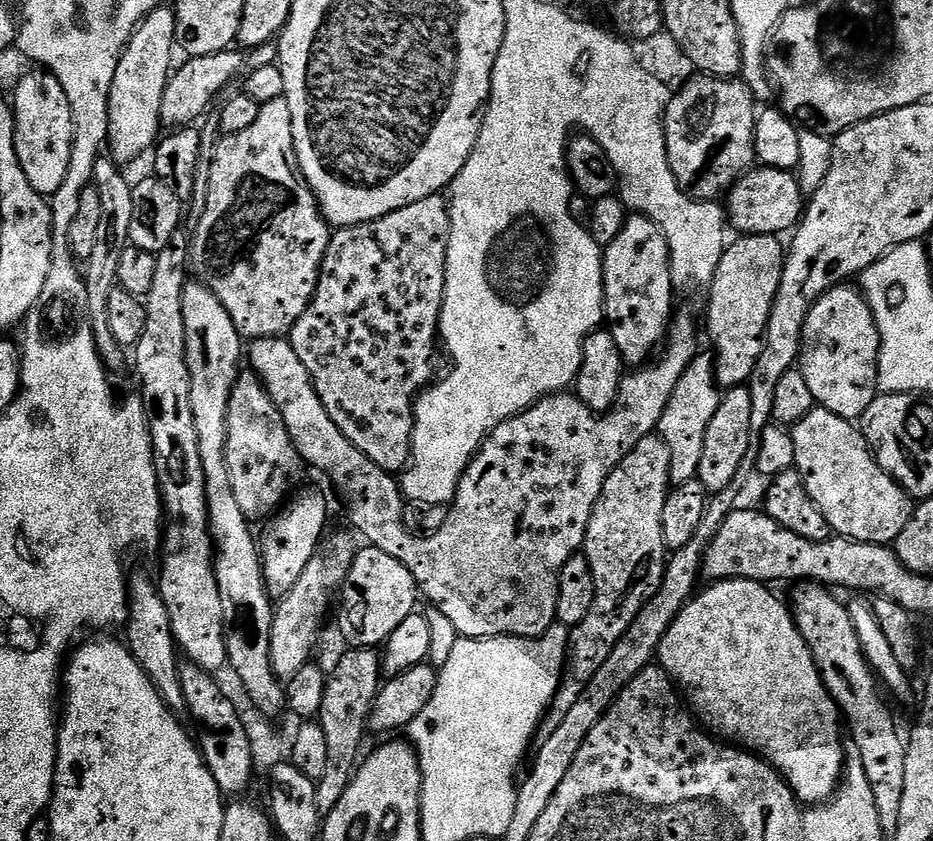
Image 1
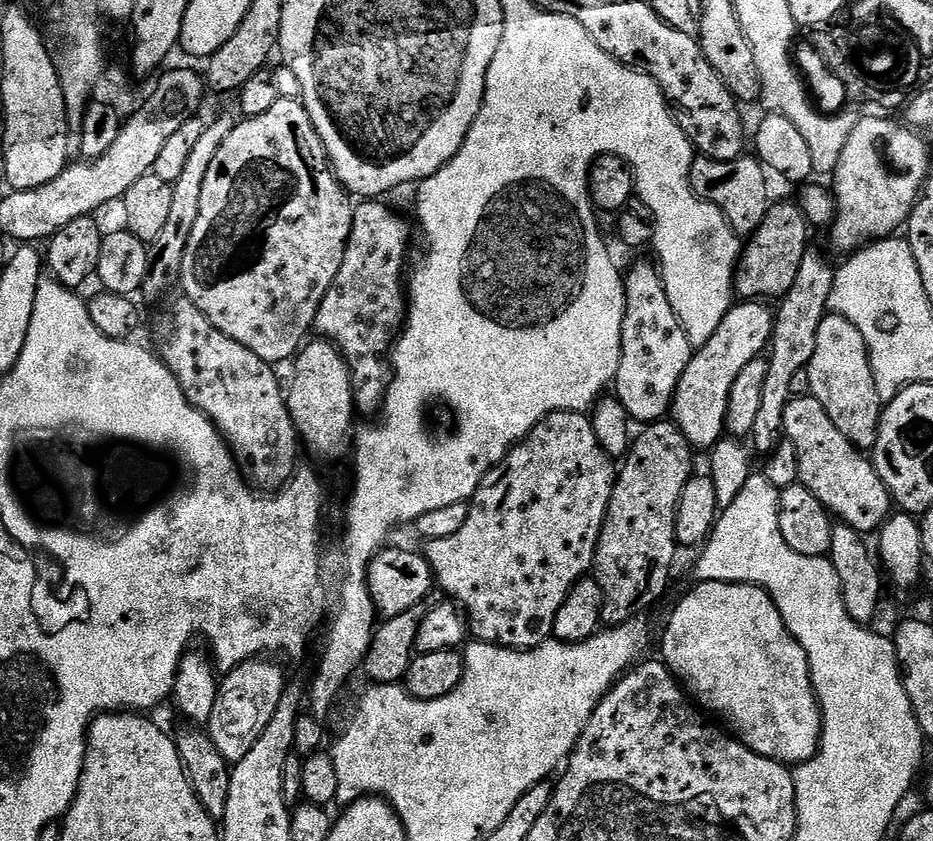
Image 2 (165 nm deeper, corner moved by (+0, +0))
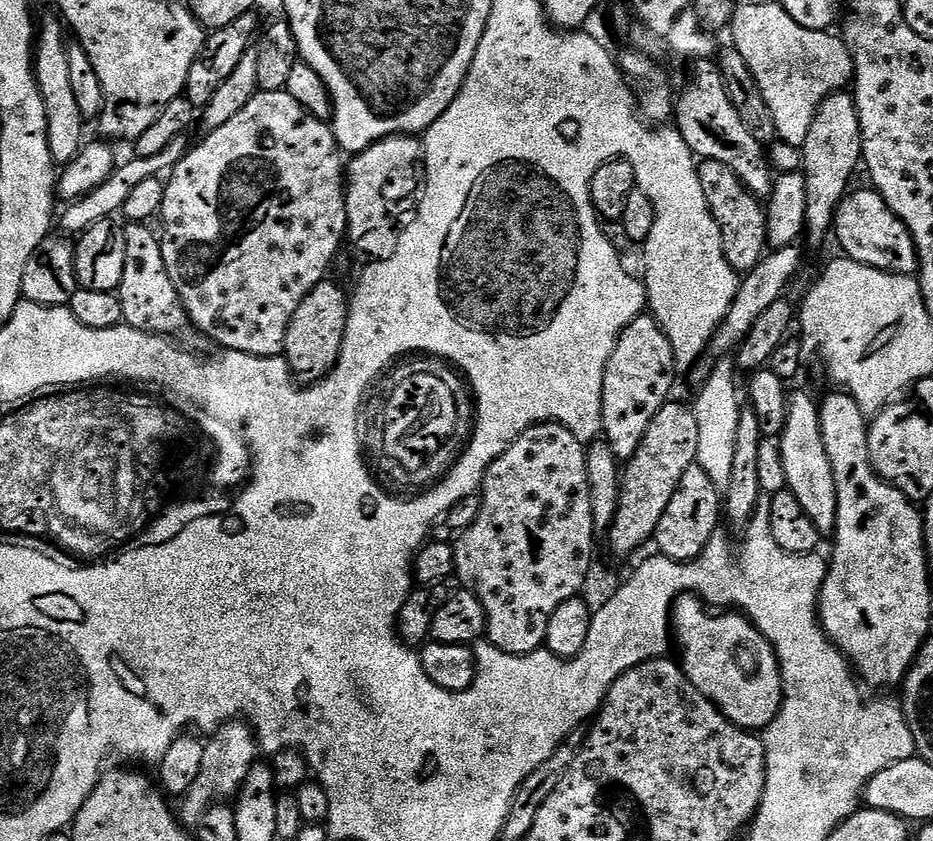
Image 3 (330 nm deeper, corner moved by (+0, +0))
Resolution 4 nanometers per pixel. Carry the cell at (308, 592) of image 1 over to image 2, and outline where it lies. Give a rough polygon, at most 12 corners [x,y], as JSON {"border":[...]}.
{"border":[[248,660],[219,681],[206,731],[229,765],[274,718],[286,675]]}

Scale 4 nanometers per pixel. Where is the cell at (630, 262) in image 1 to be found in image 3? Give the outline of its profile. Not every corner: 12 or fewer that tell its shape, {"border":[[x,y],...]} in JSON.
{"border":[[637,316],[604,375],[602,436],[632,459],[673,399],[674,350]]}

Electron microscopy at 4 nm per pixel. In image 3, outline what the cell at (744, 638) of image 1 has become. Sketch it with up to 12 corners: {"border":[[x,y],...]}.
{"border":[[677,598],[686,678],[737,728],[784,706],[780,658],[747,615]]}

